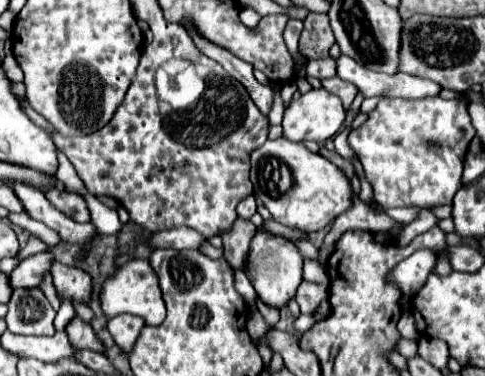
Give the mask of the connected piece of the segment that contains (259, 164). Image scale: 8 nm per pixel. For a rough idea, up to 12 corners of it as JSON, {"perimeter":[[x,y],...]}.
{"perimeter":[[267,140],[251,182],[275,222],[315,232],[353,206],[347,174]]}

